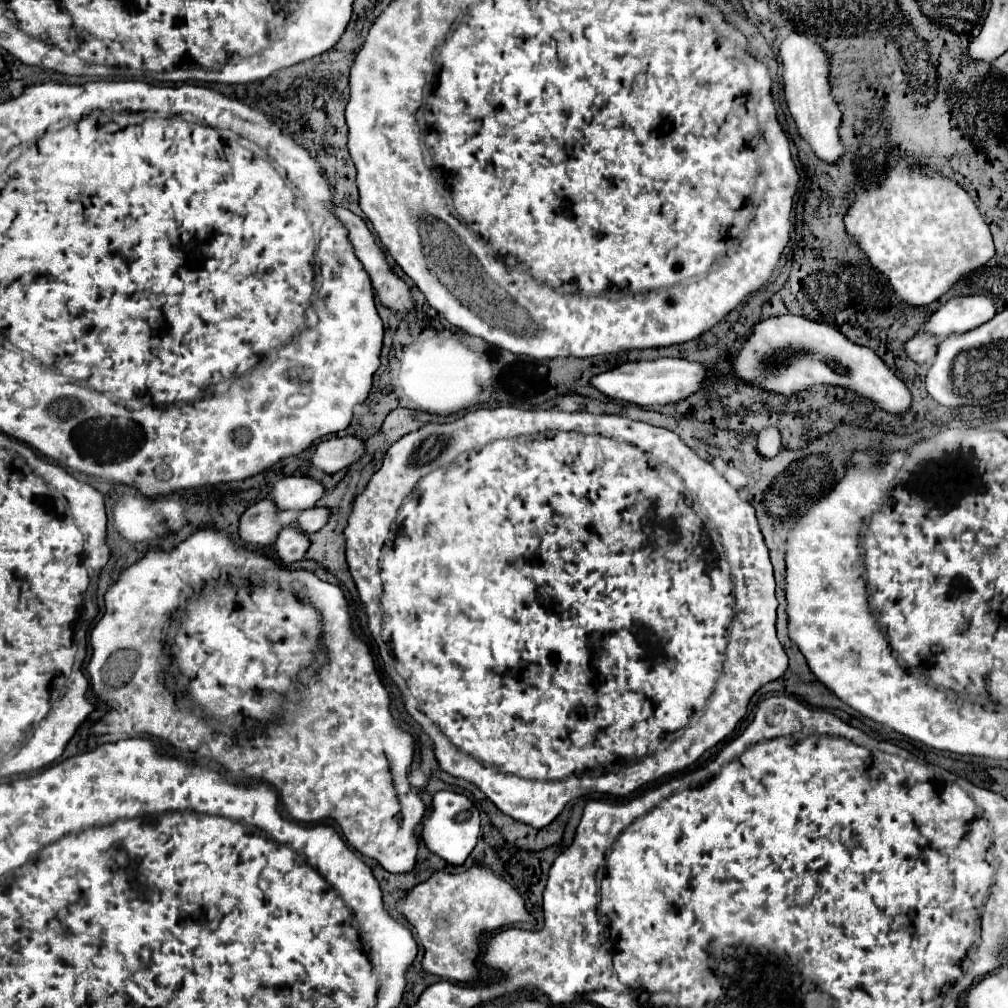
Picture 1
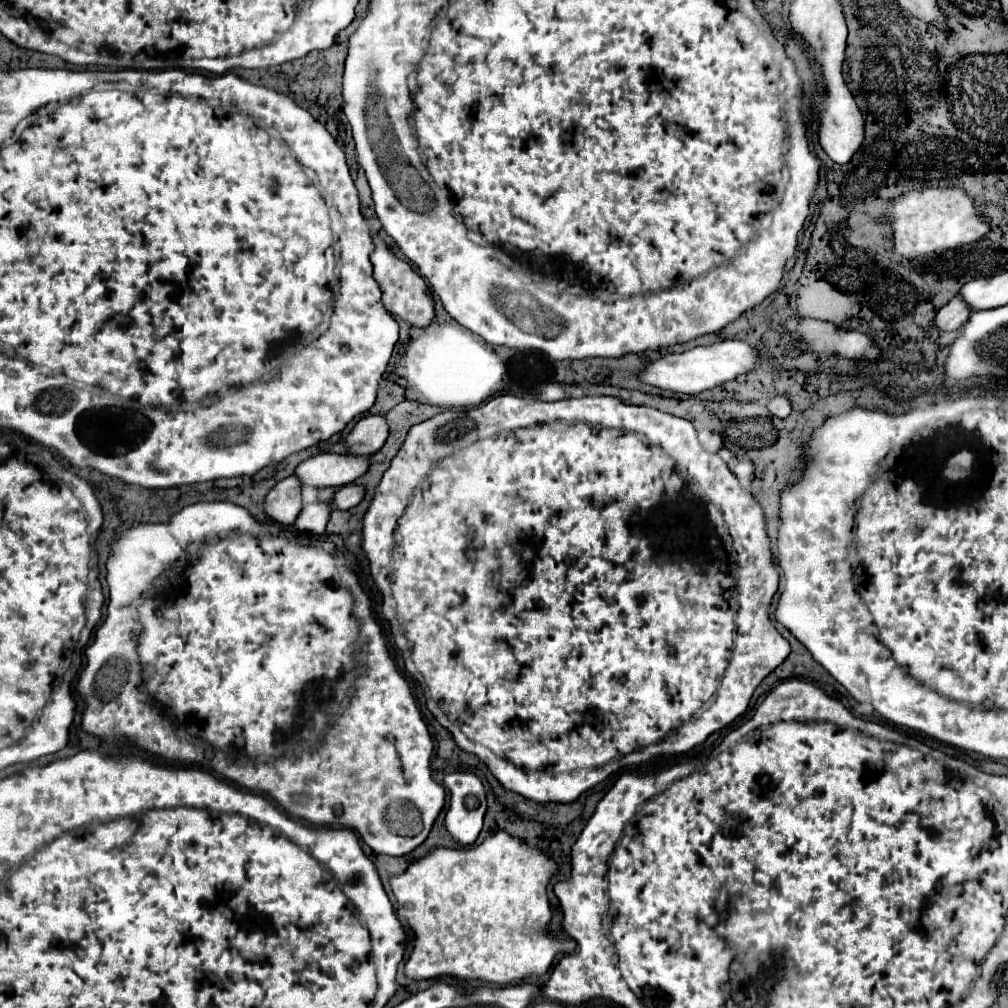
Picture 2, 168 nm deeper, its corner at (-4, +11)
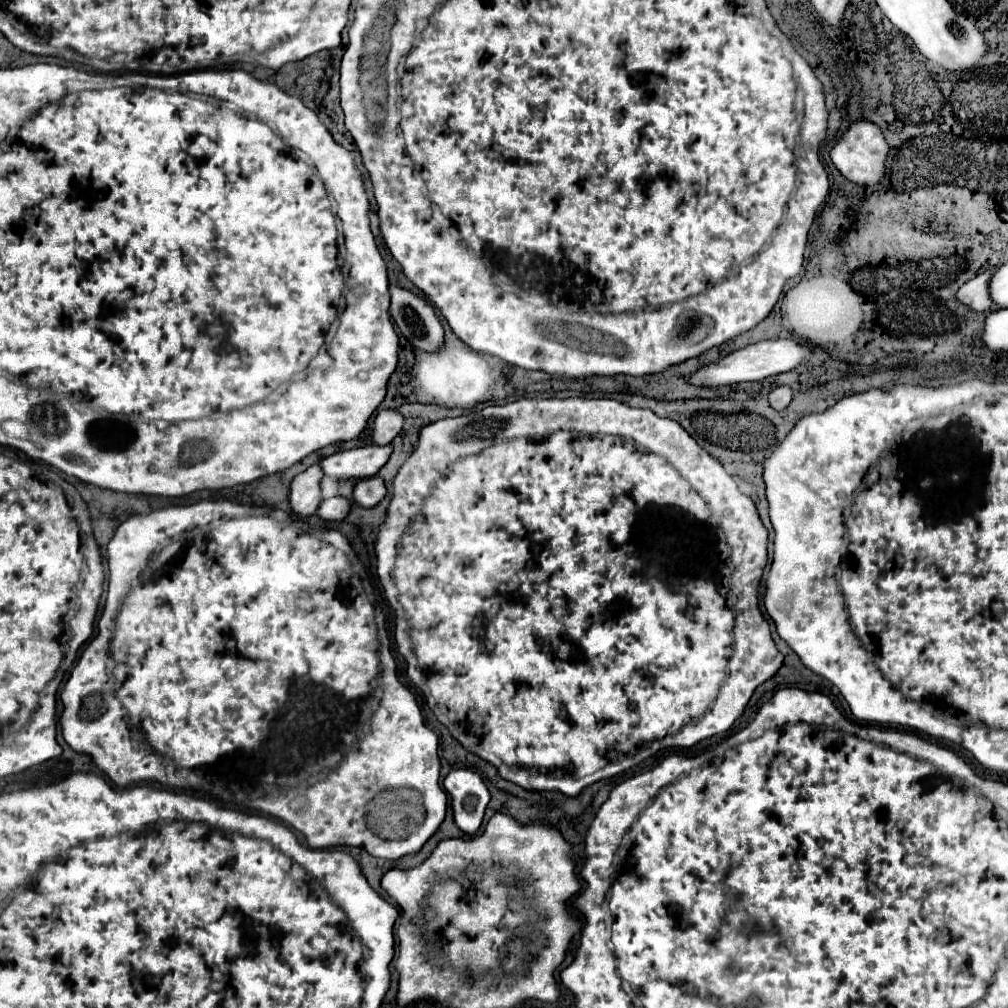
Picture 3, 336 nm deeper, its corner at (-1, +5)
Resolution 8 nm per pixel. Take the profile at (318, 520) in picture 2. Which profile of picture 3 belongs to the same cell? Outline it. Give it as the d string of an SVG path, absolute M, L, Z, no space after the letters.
M345 497L325 499L317 511L317 515L325 521L343 521L351 509L351 501Z

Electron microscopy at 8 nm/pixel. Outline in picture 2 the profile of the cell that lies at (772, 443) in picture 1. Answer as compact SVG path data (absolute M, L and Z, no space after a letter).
M774 397L770 403L768 403L768 409L774 417L778 419L786 419L790 415L790 403L786 397Z

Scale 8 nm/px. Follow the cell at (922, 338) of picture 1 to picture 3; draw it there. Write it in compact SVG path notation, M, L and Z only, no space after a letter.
M991 267L979 275L975 275L973 279L969 279L967 283L963 283L963 287L957 291L957 299L965 305L969 305L973 311L987 311L991 307L991 295L989 295L989 281L991 275L997 267Z

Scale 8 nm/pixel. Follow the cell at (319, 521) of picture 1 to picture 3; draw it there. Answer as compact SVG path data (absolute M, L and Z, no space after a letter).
M379 475L375 477L367 477L367 479L361 479L357 485L355 485L355 491L353 491L353 501L361 507L375 507L379 501L383 501L387 495L387 487L385 487L385 481L379 479Z

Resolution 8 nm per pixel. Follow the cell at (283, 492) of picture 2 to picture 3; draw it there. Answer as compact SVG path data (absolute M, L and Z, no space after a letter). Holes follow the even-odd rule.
M311 465L307 471L299 473L291 483L291 509L301 517L309 517L319 509L321 503L321 479L323 469ZM315 481L315 483L313 483Z

